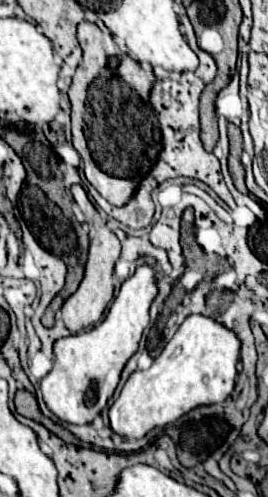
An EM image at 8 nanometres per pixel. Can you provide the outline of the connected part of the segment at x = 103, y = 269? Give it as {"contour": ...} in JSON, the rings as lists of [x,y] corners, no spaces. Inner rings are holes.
{"contour":[[[72,185],[72,191],[80,191],[76,203],[82,207],[82,213],[86,215],[86,221],[90,225],[90,251],[88,251],[88,263],[86,263],[86,271],[84,271],[84,279],[78,287],[78,291],[74,295],[70,295],[64,305],[62,305],[62,319],[64,325],[70,331],[82,331],[84,327],[90,327],[94,323],[98,323],[108,307],[108,303],[114,297],[114,281],[112,281],[112,271],[114,265],[120,257],[120,241],[118,237],[106,227],[106,221],[100,217],[100,213],[96,211],[96,207],[90,203],[86,191],[80,185]]]}

